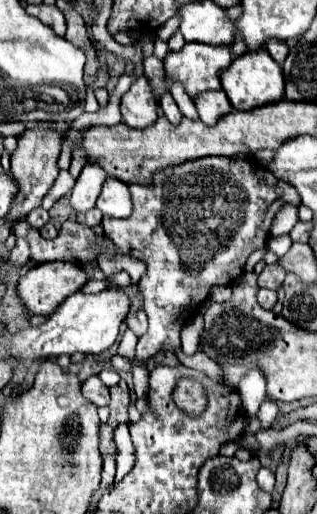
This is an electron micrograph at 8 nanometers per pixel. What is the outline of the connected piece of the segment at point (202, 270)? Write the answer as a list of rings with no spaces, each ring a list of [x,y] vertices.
[[[210,156],[188,164],[180,164],[173,168],[173,172],[164,170],[162,174],[153,176],[152,187],[131,184],[129,190],[134,204],[132,216],[126,220],[104,218],[102,226],[104,236],[118,246],[120,254],[144,260],[148,266],[148,272],[142,276],[142,286],[138,284],[138,290],[144,298],[144,312],[148,314],[148,330],[138,340],[134,362],[120,354],[112,356],[112,366],[118,372],[128,372],[136,364],[144,366],[154,354],[162,352],[162,348],[166,348],[172,354],[180,352],[182,326],[186,320],[192,318],[198,304],[204,302],[210,286],[234,284],[234,280],[242,276],[248,256],[266,244],[272,218],[280,210],[280,206],[300,204],[298,194],[294,194],[294,188],[286,186],[286,182],[278,182],[264,166],[248,158],[234,162],[234,158],[224,156]]]

